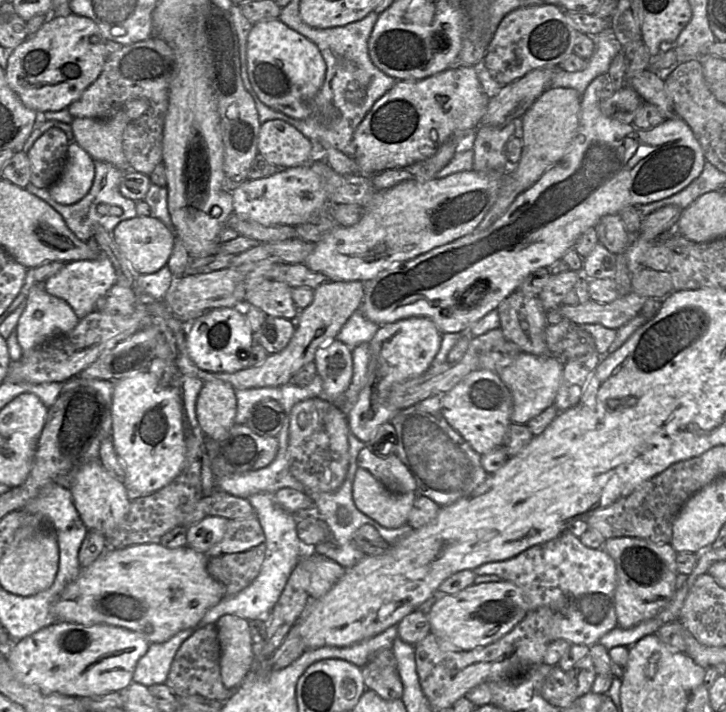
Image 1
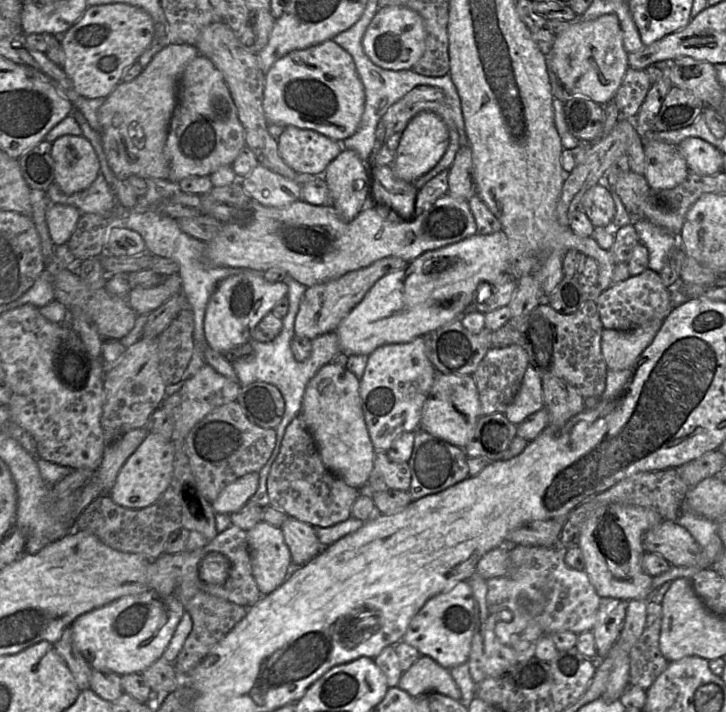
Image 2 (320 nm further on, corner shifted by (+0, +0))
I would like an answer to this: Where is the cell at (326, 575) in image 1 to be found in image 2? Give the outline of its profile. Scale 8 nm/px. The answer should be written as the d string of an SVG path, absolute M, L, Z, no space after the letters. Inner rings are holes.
M288 517L280 528L291 553L292 567L303 566L326 548L319 541L314 527L307 523Z

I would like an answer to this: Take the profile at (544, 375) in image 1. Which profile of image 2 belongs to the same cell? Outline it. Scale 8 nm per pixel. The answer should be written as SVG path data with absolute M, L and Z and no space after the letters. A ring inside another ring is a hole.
M529 364L518 393L504 413L511 423L518 425L544 407L541 379L539 373Z

